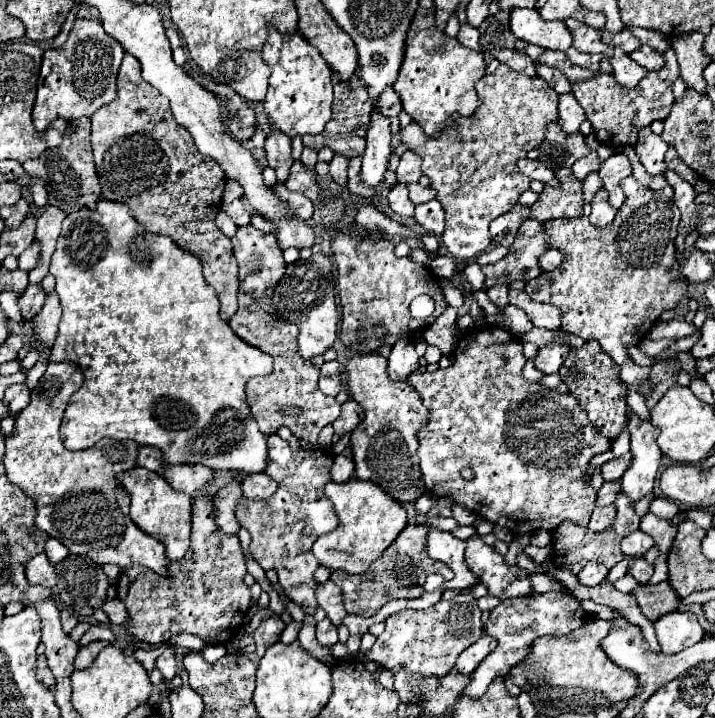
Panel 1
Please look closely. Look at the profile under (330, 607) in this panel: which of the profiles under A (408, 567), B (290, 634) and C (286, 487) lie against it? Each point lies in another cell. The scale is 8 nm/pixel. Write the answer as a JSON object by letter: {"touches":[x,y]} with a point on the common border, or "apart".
{"A":{"touches":[341,593]},"B":"apart","C":{"touches":[315,596]}}

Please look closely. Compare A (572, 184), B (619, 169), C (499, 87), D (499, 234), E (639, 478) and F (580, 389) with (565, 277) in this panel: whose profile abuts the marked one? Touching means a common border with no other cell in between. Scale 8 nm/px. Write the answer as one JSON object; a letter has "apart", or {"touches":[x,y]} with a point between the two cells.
{"A":{"touches":[564,217]},"B":{"touches":[622,190]},"C":"apart","D":"apart","E":{"touches":[639,415]},"F":{"touches":[610,356]}}

